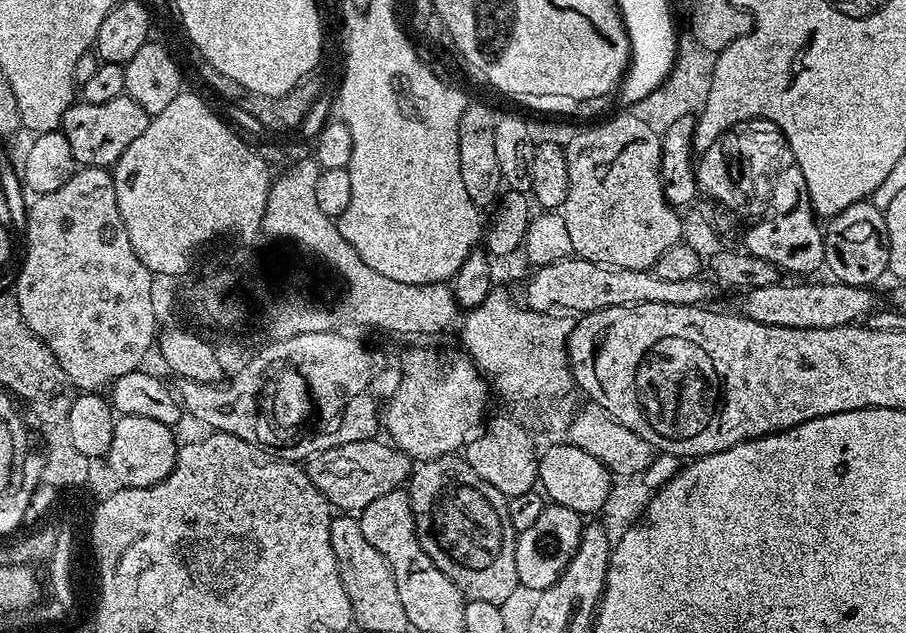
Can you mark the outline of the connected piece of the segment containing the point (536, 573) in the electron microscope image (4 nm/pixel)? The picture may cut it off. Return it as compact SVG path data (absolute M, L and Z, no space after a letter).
M549 503L542 510L538 522L534 522L530 530L519 533L516 537L516 561L521 585L539 592L549 588L564 573L566 566L574 558L580 546L584 526L585 521L581 513L570 510L566 506Z

